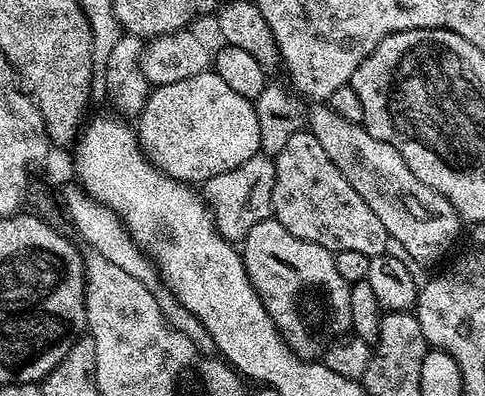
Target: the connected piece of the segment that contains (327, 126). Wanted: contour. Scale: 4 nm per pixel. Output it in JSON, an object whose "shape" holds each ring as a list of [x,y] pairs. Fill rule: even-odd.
{"shape":[[[314,104],[309,107],[308,130],[320,142],[329,159],[336,164],[336,168],[344,174],[344,179],[352,184],[352,188],[360,194],[364,203],[372,208],[372,212],[376,212],[377,219],[384,224],[388,234],[404,244],[411,263],[423,262],[424,265],[430,266],[433,262],[440,261],[453,248],[458,233],[461,232],[462,226],[464,227],[463,219],[459,218],[456,208],[443,194],[428,188],[428,184],[424,184],[415,176],[412,168],[408,168],[404,156],[400,156],[400,152],[396,152],[392,144],[376,140],[376,136],[368,133],[365,126],[344,120],[329,104]]]}

